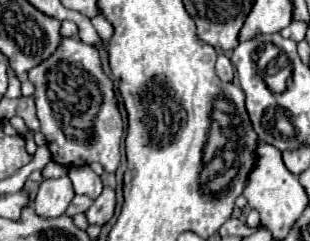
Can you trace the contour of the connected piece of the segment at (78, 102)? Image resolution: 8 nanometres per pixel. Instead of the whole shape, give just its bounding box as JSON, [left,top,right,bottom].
[29,38,123,172]

